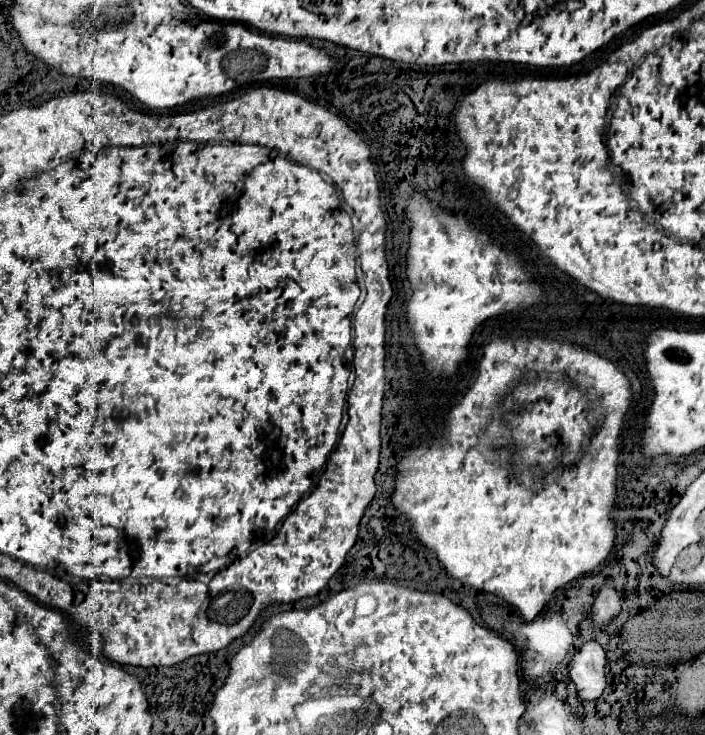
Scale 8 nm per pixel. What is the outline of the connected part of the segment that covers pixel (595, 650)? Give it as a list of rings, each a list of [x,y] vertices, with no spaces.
[[[596,640],[586,642],[570,662],[568,672],[582,700],[596,700],[602,694],[606,686],[604,666],[606,666],[606,652]]]

